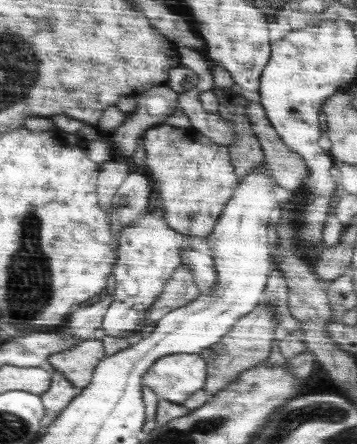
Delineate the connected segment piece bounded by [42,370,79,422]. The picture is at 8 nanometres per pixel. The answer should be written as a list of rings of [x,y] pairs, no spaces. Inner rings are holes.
[[[54,370],[49,371],[52,374],[52,384],[46,393],[42,394],[42,405],[46,408],[49,422],[51,422],[55,421],[72,403],[72,400],[79,394],[79,390],[59,373]]]

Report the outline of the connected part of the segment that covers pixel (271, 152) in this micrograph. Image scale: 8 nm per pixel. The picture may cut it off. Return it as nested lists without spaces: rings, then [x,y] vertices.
[[[248,101],[246,116],[253,123],[253,134],[262,142],[265,164],[270,170],[270,176],[278,186],[282,186],[282,189],[297,193],[309,176],[309,166],[305,159],[290,150],[276,134],[276,128],[269,118],[266,118],[262,104]]]

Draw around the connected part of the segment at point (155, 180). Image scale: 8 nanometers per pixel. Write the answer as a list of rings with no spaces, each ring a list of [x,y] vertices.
[[[165,122],[146,130],[142,146],[146,151],[143,170],[152,180],[152,191],[158,191],[166,224],[179,234],[208,237],[239,185],[229,148],[202,139],[193,128],[178,128]]]

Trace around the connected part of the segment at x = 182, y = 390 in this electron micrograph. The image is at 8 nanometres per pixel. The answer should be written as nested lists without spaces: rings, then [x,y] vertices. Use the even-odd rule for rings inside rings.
[[[177,353],[163,357],[142,378],[142,384],[161,400],[183,405],[196,390],[205,388],[206,366],[200,354]]]

